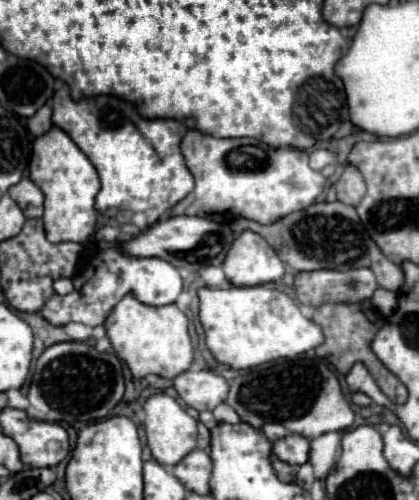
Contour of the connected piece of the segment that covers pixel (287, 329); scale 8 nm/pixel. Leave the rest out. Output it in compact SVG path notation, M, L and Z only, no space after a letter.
M202 287L200 297L200 323L204 327L206 345L218 363L230 369L250 369L274 359L290 359L324 343L322 329L302 315L296 301L284 291L258 287Z

